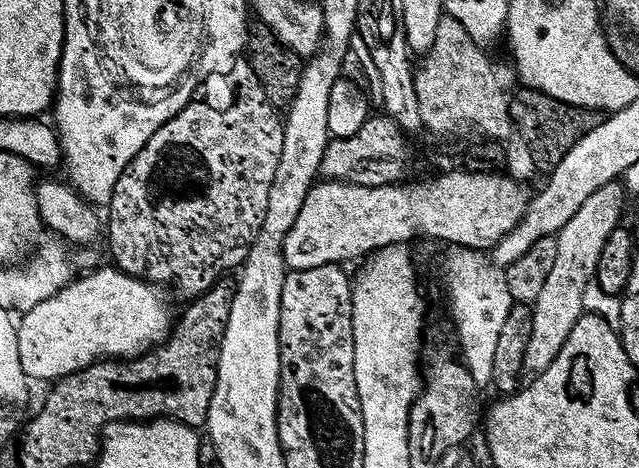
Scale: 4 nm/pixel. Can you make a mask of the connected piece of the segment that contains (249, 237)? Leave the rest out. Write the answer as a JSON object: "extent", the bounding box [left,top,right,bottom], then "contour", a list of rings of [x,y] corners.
{"extent":[106,58,284,298],"contour":[[[244,58],[233,59],[228,70],[229,72],[221,78],[220,85],[216,88],[216,97],[213,98],[212,104],[207,104],[206,101],[200,100],[201,98],[193,98],[185,108],[178,110],[178,114],[174,114],[165,124],[158,126],[158,130],[154,130],[146,146],[138,150],[131,164],[124,167],[118,182],[114,182],[114,194],[108,199],[106,205],[106,211],[108,211],[106,234],[108,230],[108,248],[112,251],[111,263],[120,271],[147,280],[153,286],[169,284],[178,295],[184,296],[183,298],[201,296],[206,289],[223,277],[220,276],[223,272],[228,272],[231,268],[232,271],[239,269],[244,263],[266,218],[270,182],[274,182],[274,170],[278,170],[278,158],[282,158],[282,138],[284,137],[282,116],[266,98],[266,90],[262,90],[262,82],[258,82],[258,74],[254,74],[254,70]]]}

